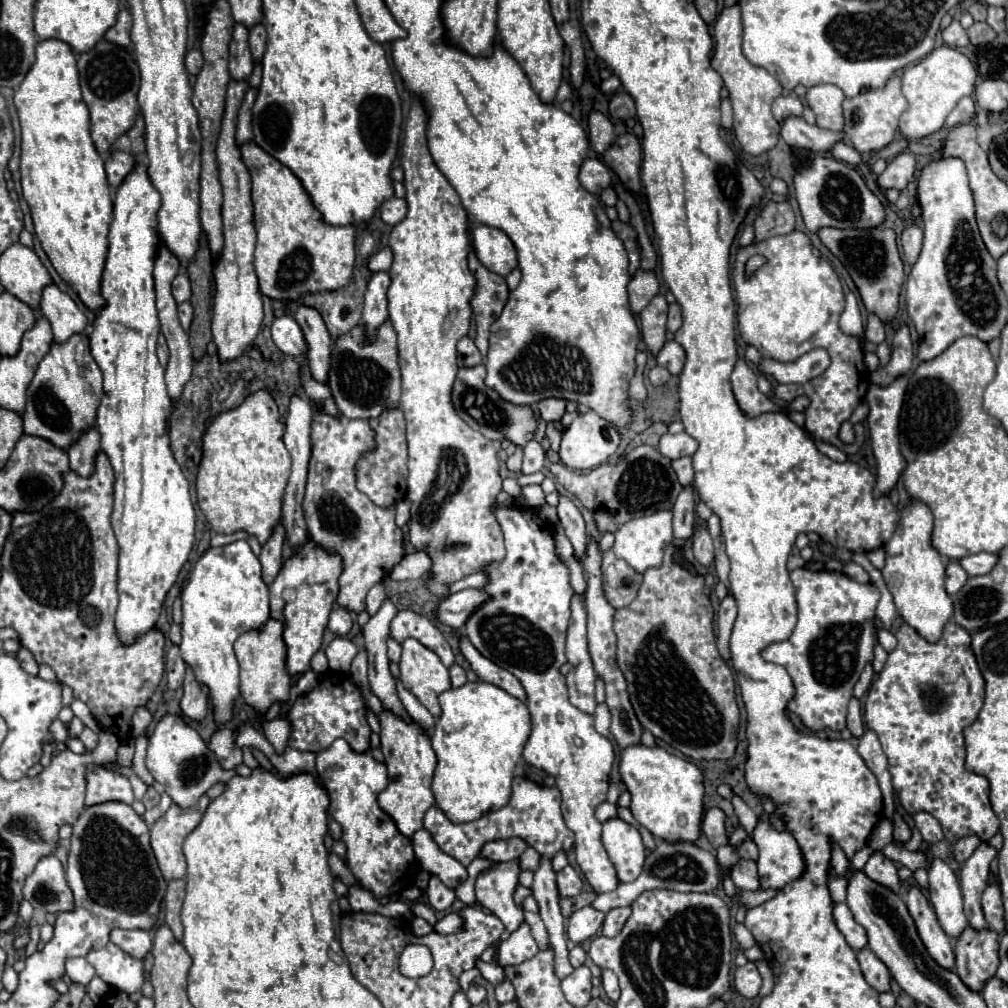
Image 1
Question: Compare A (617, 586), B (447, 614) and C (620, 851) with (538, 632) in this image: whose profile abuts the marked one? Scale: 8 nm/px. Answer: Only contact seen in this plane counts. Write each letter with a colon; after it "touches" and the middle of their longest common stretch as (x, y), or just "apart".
A: apart
B: touches (476, 606)
C: touches (607, 853)

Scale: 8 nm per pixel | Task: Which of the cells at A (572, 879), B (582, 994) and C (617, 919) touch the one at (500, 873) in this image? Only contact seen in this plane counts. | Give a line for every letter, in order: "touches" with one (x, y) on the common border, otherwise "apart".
A: apart
B: apart
C: apart

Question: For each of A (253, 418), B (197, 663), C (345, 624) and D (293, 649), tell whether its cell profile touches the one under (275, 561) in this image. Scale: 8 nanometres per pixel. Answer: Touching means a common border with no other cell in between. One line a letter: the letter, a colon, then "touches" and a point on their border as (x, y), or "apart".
A: touches (271, 532)
B: touches (261, 571)
C: apart
D: touches (277, 575)

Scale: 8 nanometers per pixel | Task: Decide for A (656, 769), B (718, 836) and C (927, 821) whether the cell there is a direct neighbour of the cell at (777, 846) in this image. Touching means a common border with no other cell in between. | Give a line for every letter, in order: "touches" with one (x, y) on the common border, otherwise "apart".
A: apart
B: apart
C: apart

